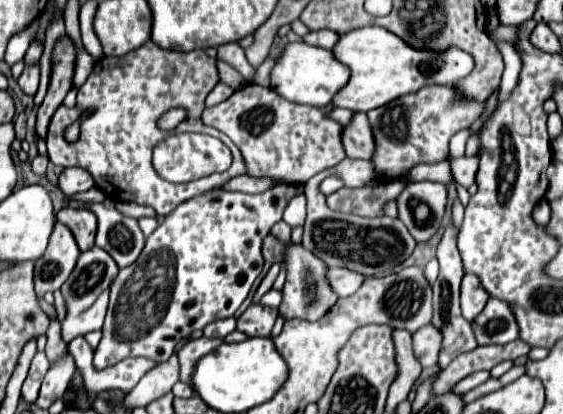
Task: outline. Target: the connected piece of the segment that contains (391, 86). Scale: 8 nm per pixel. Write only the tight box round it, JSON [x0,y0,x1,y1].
[331,27,473,113]

